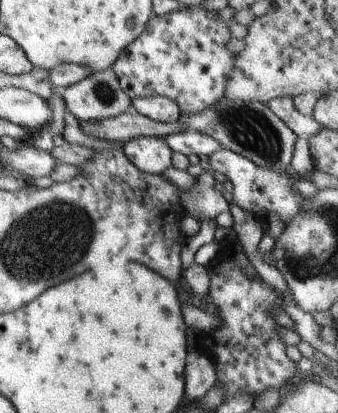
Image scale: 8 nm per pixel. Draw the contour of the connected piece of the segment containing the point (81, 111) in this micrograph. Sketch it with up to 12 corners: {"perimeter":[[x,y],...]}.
{"perimeter":[[110,67],[64,87],[65,110],[97,123],[131,110]]}

